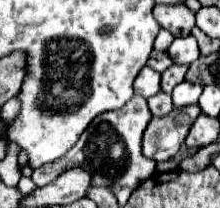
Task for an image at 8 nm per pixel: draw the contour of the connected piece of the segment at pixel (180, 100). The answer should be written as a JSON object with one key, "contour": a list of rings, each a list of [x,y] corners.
{"contour":[[[190,81],[178,83],[178,87],[174,87],[174,91],[172,91],[174,107],[186,107],[186,105],[198,103],[200,93],[202,93],[202,85],[198,85],[198,83],[190,83]]]}

